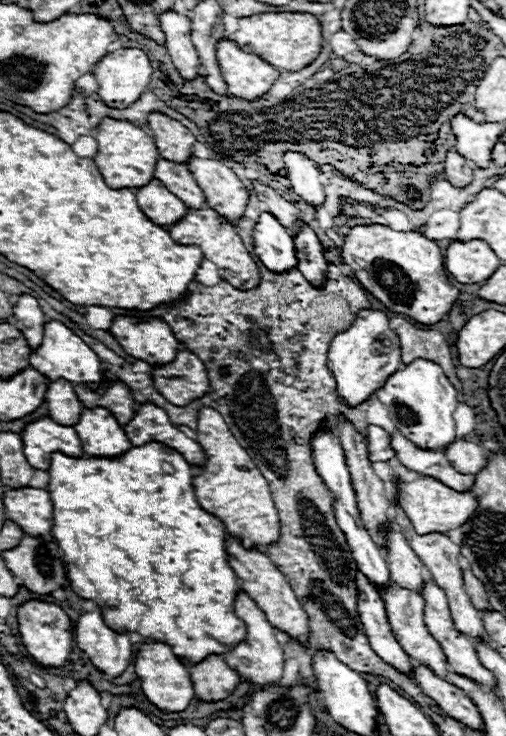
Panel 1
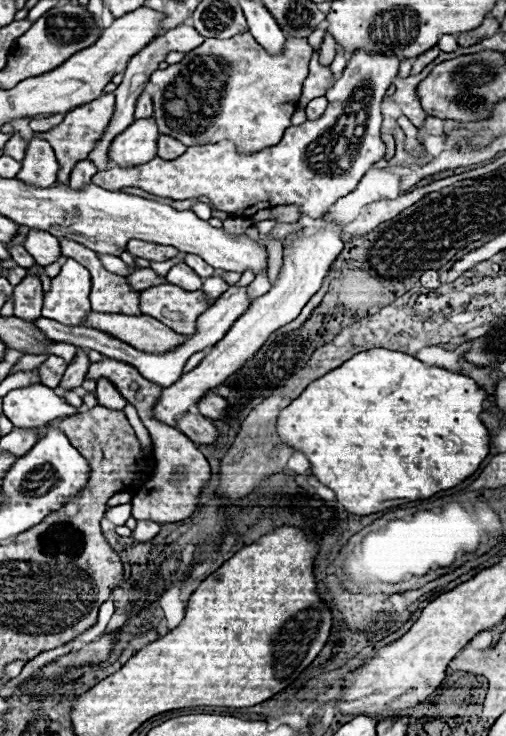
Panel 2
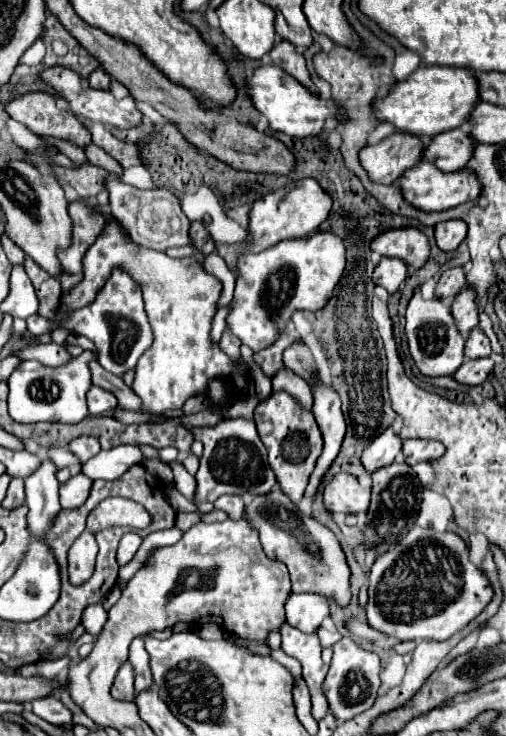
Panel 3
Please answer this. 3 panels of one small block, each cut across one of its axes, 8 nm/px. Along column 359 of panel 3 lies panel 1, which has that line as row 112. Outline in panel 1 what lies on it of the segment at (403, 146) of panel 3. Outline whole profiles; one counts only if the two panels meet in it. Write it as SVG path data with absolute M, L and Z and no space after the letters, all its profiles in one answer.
M150 114L148 128L154 132L154 144L158 144L158 152L166 160L174 160L176 164L188 162L192 156L192 148L196 138L190 134L186 126L176 120L170 120L164 114Z

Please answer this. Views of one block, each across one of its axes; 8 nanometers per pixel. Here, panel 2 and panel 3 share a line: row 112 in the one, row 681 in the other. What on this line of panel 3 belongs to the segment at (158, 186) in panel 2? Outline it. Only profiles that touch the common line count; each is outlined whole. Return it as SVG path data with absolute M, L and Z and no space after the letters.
M342 638L334 644L334 656L330 662L330 670L326 674L326 680L322 684L324 696L328 700L328 712L336 720L350 720L358 716L360 712L368 710L374 700L376 692L380 688L380 658L374 652L366 652L360 648L352 638Z

